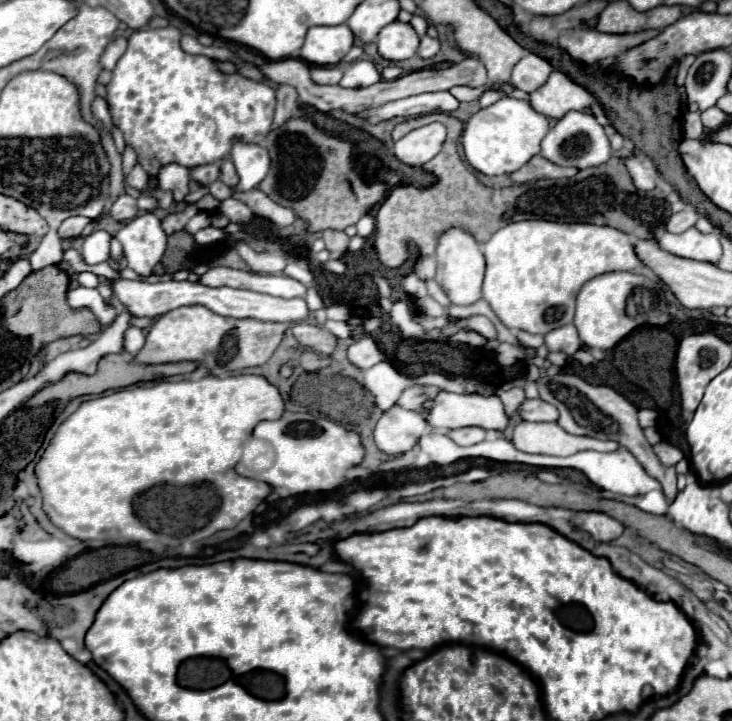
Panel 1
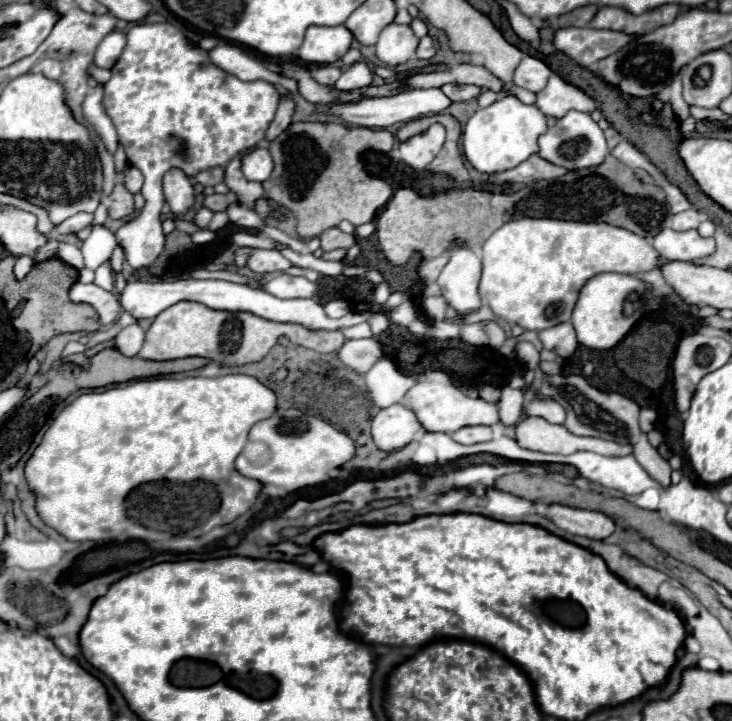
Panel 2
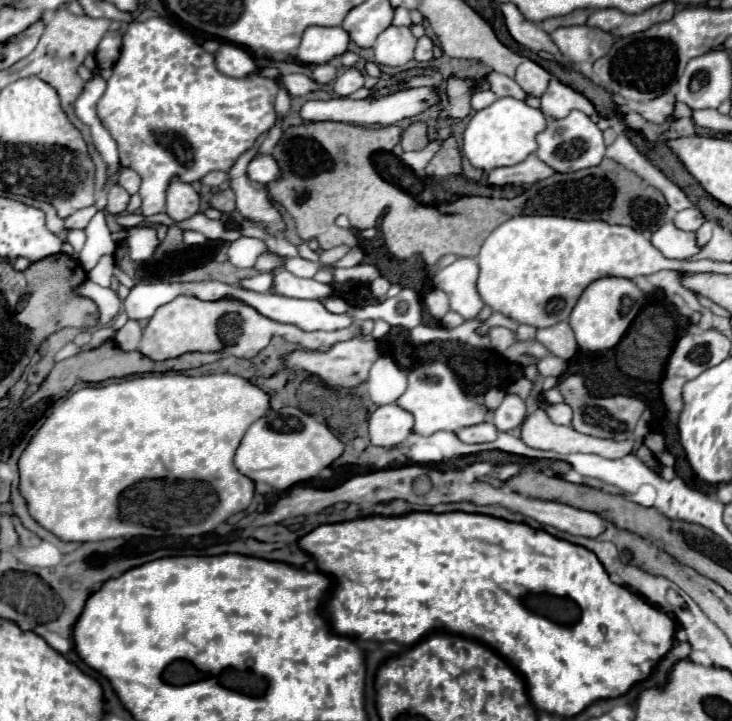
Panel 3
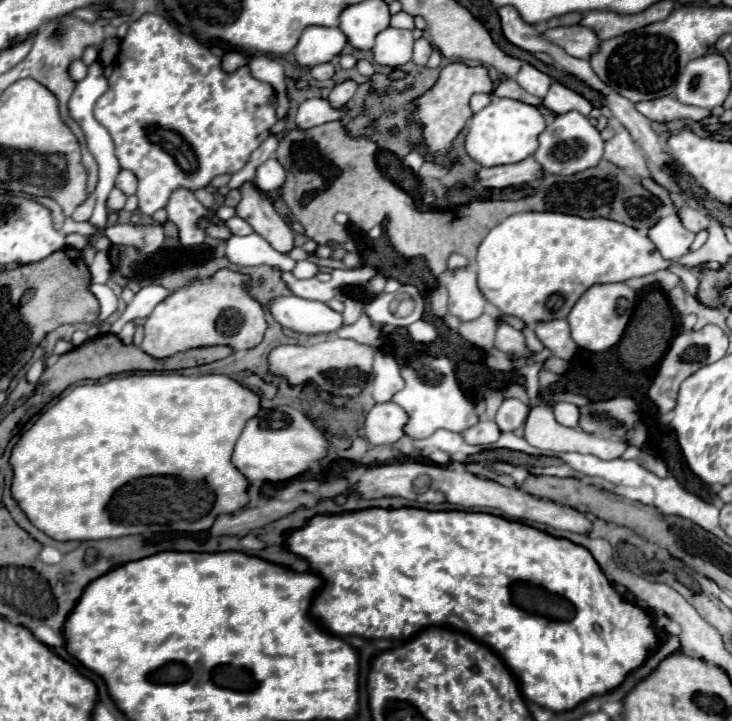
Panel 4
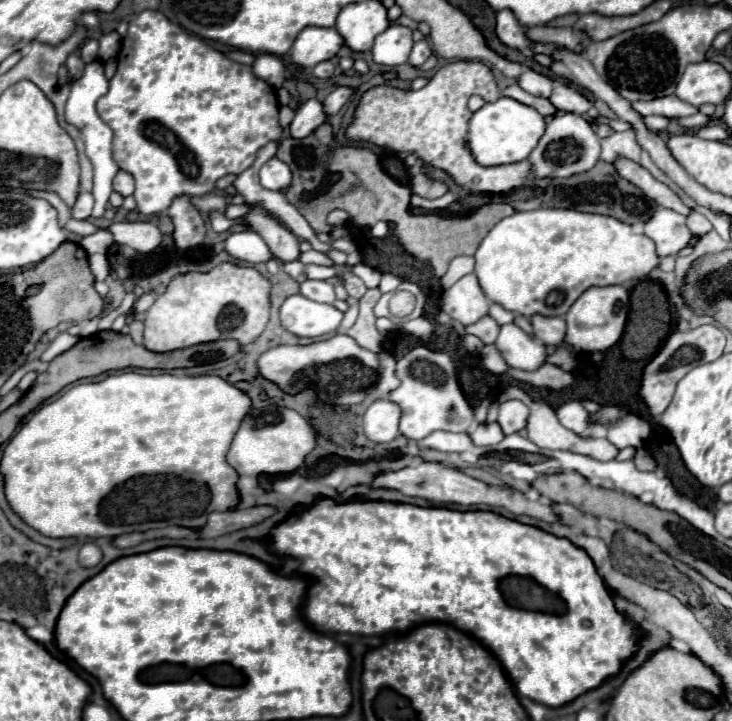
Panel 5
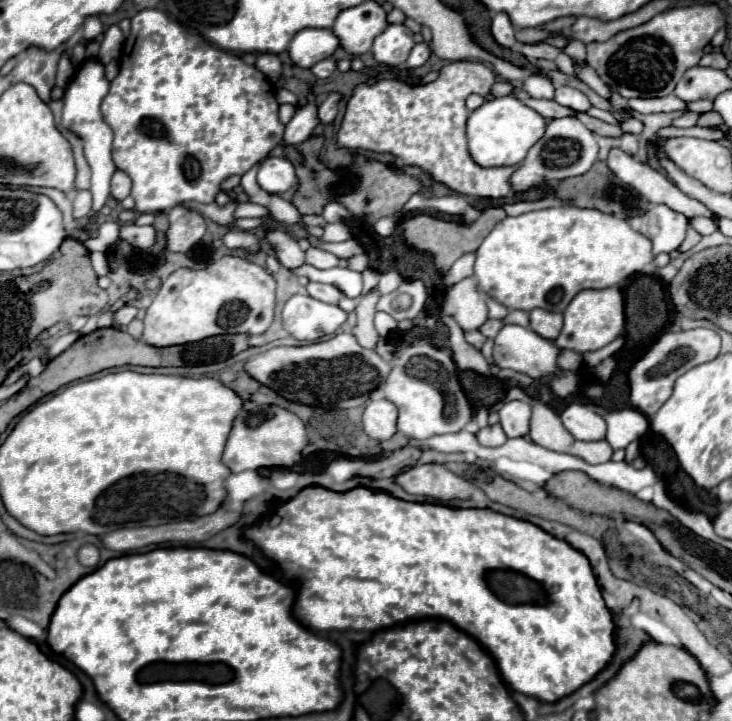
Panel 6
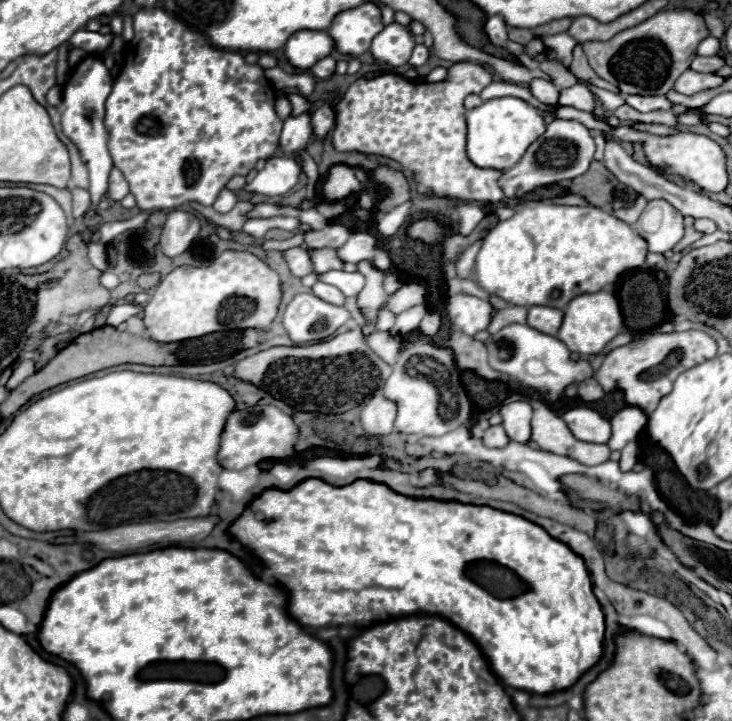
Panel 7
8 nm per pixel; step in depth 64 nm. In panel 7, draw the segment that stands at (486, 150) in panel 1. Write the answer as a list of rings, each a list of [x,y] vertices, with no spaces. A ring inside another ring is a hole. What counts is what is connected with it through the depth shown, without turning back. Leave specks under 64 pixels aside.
[[[492,98],[482,102],[478,108],[468,110],[468,158],[480,168],[508,170],[520,162],[528,146],[538,140],[544,130],[542,114],[520,98]]]

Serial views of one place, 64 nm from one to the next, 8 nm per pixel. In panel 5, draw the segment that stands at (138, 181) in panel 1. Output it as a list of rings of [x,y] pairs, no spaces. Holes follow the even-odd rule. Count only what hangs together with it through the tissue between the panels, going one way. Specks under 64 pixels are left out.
[[[120,170],[116,174],[116,178],[114,178],[114,190],[120,192],[122,196],[130,196],[134,192],[134,178],[132,178],[132,174]]]

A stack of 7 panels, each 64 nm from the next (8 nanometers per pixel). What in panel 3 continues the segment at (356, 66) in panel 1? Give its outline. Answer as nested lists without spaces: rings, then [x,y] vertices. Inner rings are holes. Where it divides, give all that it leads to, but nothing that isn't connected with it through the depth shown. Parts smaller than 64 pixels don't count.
[[[348,68],[336,78],[334,92],[338,96],[348,96],[348,94],[360,90],[364,86],[364,80],[366,80],[366,76],[364,76],[364,72],[360,68]]]

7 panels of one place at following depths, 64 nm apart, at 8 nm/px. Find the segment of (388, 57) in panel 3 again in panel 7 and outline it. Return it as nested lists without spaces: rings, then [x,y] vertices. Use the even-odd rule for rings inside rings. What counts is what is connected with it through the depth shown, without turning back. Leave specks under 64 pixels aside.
[[[392,22],[372,40],[370,50],[378,62],[390,66],[402,66],[408,62],[414,46],[416,44],[412,32],[406,26]]]

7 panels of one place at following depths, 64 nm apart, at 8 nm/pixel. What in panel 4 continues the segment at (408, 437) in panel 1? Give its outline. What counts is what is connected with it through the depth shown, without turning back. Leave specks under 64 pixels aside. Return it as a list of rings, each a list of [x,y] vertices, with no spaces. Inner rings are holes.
[[[394,402],[376,404],[366,416],[366,438],[370,444],[394,444],[404,436],[408,414]]]

